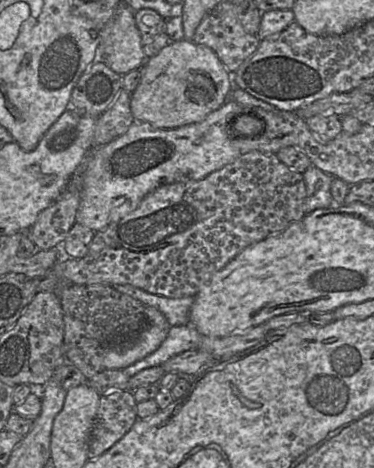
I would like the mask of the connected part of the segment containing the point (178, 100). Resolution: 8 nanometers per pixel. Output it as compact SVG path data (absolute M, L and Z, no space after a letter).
M187 39L171 41L140 68L140 82L131 94L130 109L135 121L173 129L203 121L228 101L233 87L232 74L212 49Z

